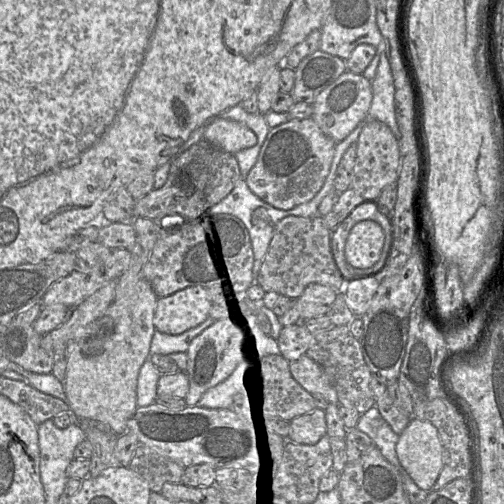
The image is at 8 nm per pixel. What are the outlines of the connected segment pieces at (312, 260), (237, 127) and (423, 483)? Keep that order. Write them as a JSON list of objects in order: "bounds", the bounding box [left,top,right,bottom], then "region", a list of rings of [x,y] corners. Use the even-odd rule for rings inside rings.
[{"bounds":[258,216,344,299],"region":[[[289,216],[277,226],[258,275],[258,284],[271,292],[301,299],[315,284],[340,291],[344,278],[338,269],[331,248],[331,234],[324,217]]]},{"bounds":[204,118,257,153],"region":[[[222,118],[213,119],[206,125],[204,139],[230,153],[237,153],[257,143],[257,136],[245,124]]]},{"bounds":[396,418,443,491],"region":[[[412,418],[399,435],[396,452],[414,483],[431,491],[443,468],[443,448],[437,429],[428,421]]]}]

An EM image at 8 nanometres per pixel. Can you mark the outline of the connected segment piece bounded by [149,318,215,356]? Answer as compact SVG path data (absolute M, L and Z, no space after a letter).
M207 318L198 326L181 334L165 334L155 330L150 341L149 356L177 352L186 353L192 340L214 322L211 318Z

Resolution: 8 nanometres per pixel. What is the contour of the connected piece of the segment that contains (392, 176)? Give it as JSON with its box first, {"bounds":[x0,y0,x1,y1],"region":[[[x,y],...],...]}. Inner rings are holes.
{"bounds":[350,120,399,201],"region":[[[373,120],[365,124],[356,141],[357,151],[350,188],[365,200],[375,201],[382,189],[396,183],[399,176],[399,145],[391,129],[383,122]]]}

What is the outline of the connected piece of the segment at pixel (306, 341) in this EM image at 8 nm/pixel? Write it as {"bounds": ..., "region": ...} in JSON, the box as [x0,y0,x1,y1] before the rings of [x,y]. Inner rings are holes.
{"bounds":[278,324,317,362],"region":[[[305,324],[284,326],[278,340],[282,356],[290,362],[305,356],[314,343],[317,343],[315,335]]]}

